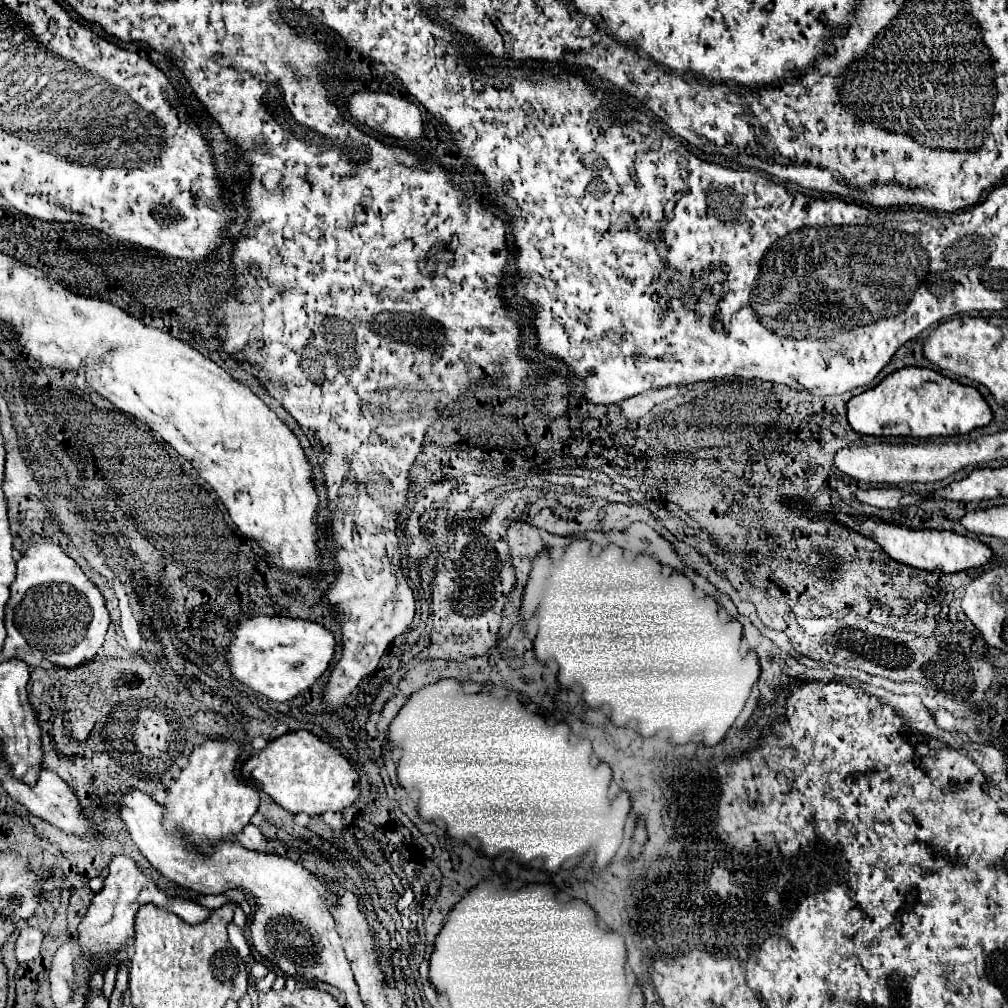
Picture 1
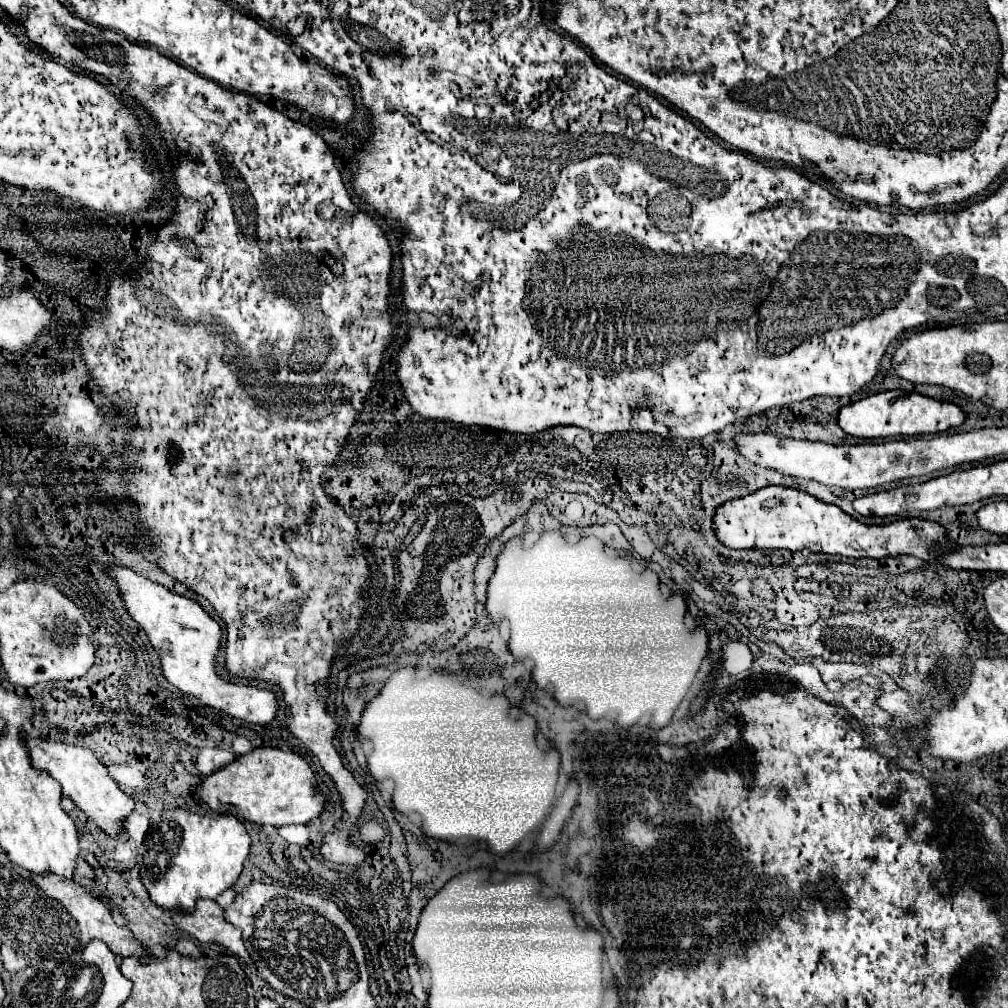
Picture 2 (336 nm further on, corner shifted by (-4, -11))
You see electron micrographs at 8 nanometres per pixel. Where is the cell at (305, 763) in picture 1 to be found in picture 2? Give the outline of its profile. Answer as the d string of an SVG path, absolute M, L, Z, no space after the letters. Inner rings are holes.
M257 747L245 755L235 757L229 765L205 777L203 783L195 789L195 799L199 803L205 803L215 813L231 813L235 809L237 815L241 815L243 819L249 819L251 823L283 827L291 823L309 823L323 811L325 797L317 793L313 785L315 785L315 777L311 773L309 763L303 757L299 757L293 751L283 751L275 747Z

